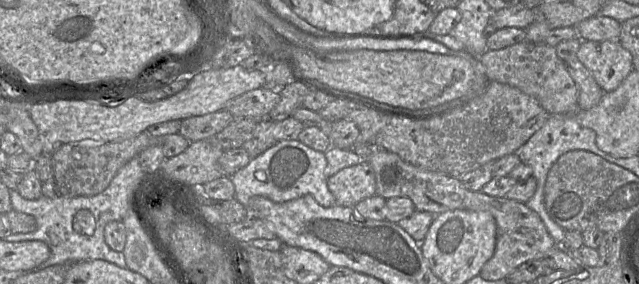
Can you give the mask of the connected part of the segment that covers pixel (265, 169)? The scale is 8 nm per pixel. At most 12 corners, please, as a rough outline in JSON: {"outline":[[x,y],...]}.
{"outline":[[280,140],[230,178],[253,196],[336,204],[324,152]]}

